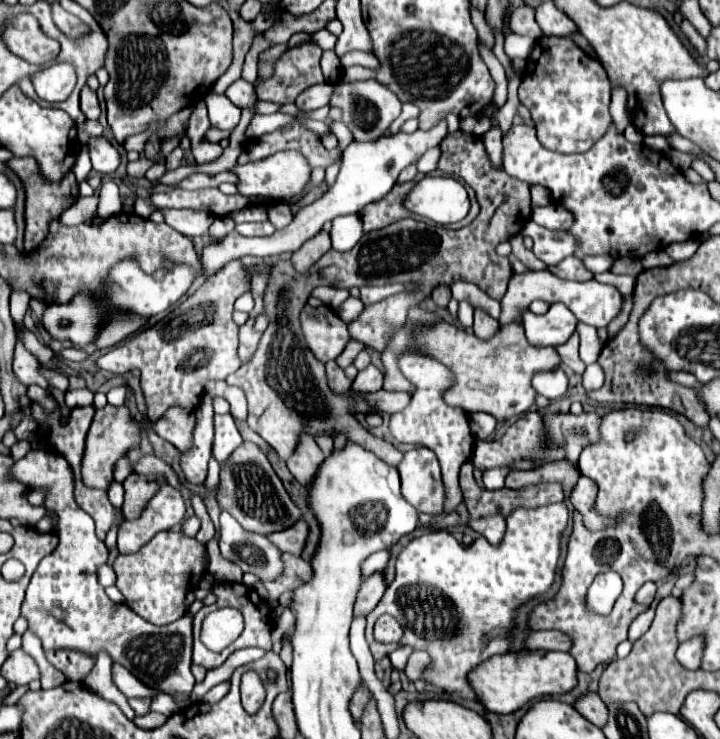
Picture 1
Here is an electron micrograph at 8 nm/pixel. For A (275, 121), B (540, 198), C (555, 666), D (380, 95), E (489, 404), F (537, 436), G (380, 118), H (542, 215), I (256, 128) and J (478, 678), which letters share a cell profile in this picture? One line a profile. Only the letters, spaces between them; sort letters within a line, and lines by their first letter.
A I
B
C J
D G
E
F
H

